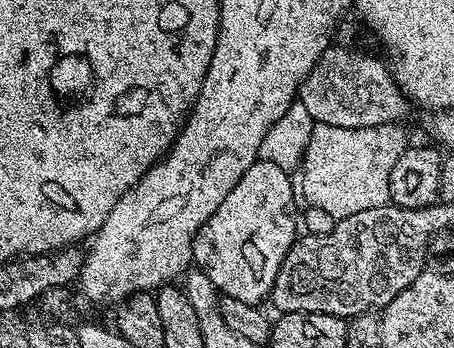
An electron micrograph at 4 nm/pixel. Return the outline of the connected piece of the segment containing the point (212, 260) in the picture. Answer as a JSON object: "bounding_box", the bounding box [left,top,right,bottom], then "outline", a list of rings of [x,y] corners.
{"bounding_box":[192,158,299,305],"outline":[[[258,158],[251,170],[247,170],[247,174],[235,182],[235,190],[223,198],[219,210],[215,210],[215,214],[211,214],[211,218],[207,218],[207,222],[203,222],[195,234],[192,263],[205,271],[221,296],[256,305],[268,297],[279,274],[279,266],[283,266],[283,258],[287,258],[287,250],[291,250],[293,241],[299,235],[299,220],[293,217],[295,203],[289,178],[290,173],[275,166],[273,162]]]}

